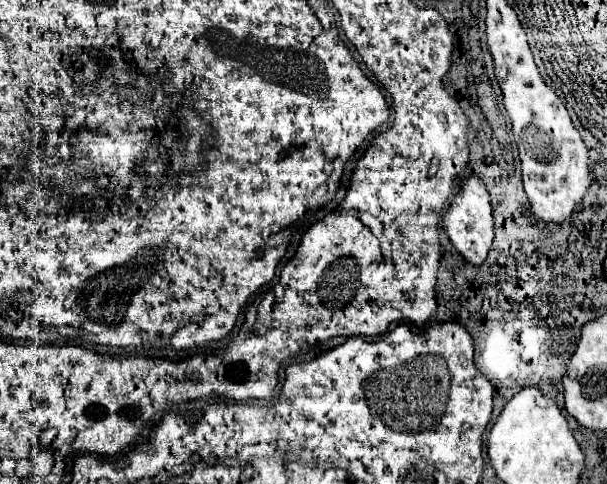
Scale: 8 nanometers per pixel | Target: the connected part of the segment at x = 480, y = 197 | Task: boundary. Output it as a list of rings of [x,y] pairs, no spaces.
[[[471,173],[463,179],[461,191],[453,197],[447,213],[443,215],[441,227],[445,229],[449,241],[457,249],[457,253],[471,265],[479,267],[487,261],[487,255],[491,251],[493,243],[493,209],[491,209],[491,197],[489,191],[485,189],[483,179],[477,173]]]

